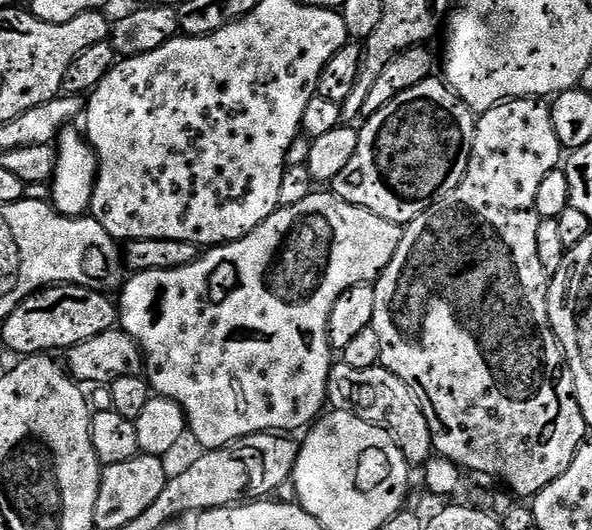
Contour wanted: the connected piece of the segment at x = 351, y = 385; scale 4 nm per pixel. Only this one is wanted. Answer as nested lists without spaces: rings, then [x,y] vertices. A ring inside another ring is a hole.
[[[342,362],[334,363],[327,383],[327,399],[334,411],[353,413],[363,421],[387,428],[398,442],[408,465],[423,466],[432,457],[434,448],[428,424],[430,417],[412,388],[391,371],[380,365],[356,370]]]

